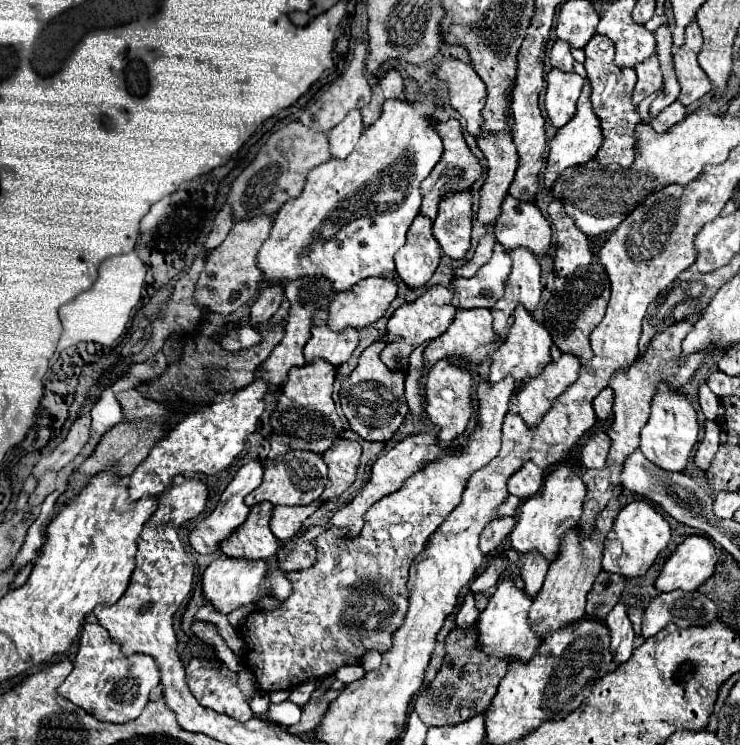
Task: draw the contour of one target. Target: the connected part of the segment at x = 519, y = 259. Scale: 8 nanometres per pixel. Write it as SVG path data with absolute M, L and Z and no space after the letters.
M514 248L508 254L512 258L512 272L504 284L504 296L492 308L494 328L500 332L500 336L508 334L514 320L514 308L524 304L530 312L534 312L542 292L540 264L536 256L526 248Z

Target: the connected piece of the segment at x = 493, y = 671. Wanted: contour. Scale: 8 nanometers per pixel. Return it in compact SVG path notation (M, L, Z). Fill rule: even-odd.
M476 622L466 628L452 628L446 636L446 656L444 662L432 680L432 684L422 690L414 700L414 710L420 716L420 720L426 726L452 726L468 720L470 716L476 716L480 712L486 712L492 698L498 692L500 680L506 676L510 660L484 654L478 636L476 636Z

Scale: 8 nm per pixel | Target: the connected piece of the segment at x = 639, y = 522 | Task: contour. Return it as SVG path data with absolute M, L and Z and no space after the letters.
M634 500L620 510L610 534L604 538L602 568L608 572L622 574L626 578L644 576L658 558L658 554L668 546L668 542L670 542L670 526L664 520L664 516L646 500Z

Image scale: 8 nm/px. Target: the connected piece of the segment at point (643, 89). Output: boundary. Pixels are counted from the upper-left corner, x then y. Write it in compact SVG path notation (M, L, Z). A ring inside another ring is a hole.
M656 54L652 56L652 60L638 64L634 70L636 70L636 76L638 76L638 82L636 82L634 92L632 92L632 102L638 104L644 98L648 98L650 94L658 92L660 86L662 86L660 68L656 68Z

